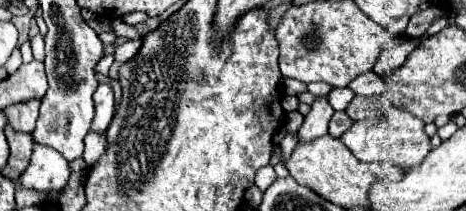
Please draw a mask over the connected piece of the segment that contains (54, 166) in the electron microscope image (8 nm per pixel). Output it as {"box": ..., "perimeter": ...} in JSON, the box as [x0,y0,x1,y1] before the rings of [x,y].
{"box":[19,141,69,191],"perimeter":[[[35,141],[31,163],[19,183],[37,191],[59,191],[65,187],[69,175],[69,161],[63,159],[63,155],[53,147]]]}

